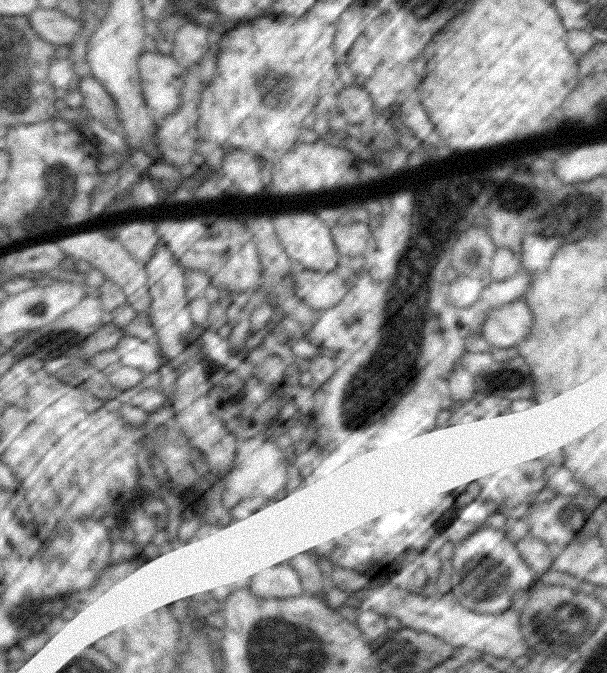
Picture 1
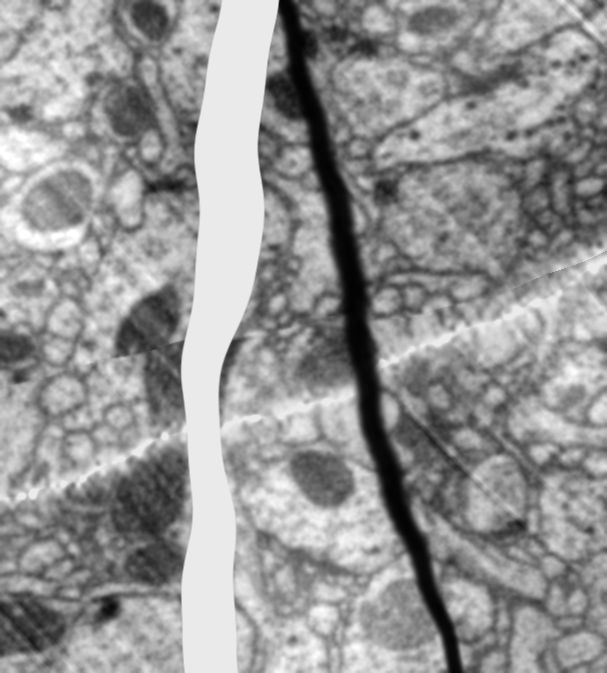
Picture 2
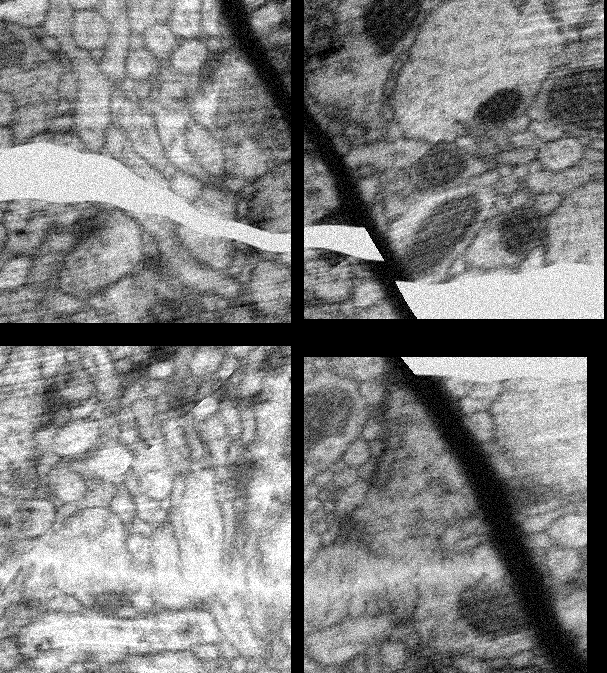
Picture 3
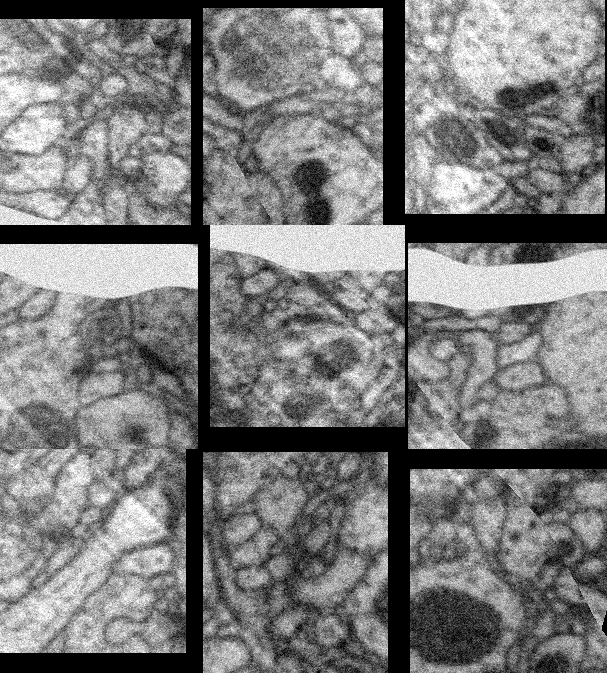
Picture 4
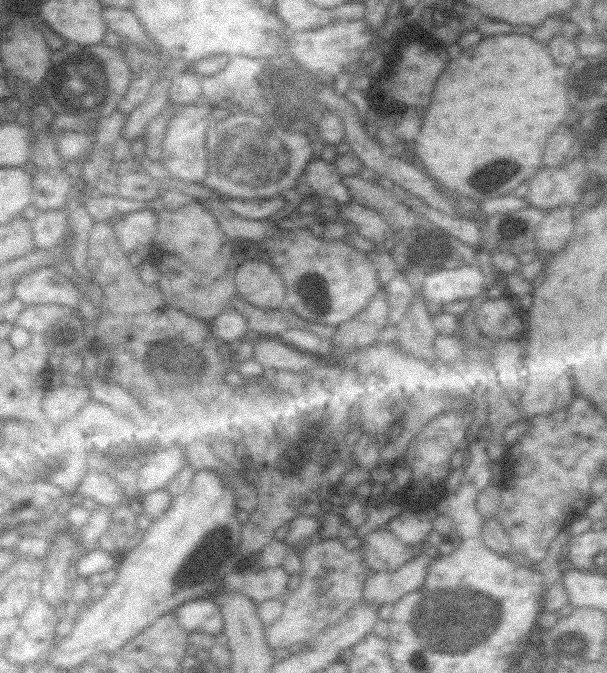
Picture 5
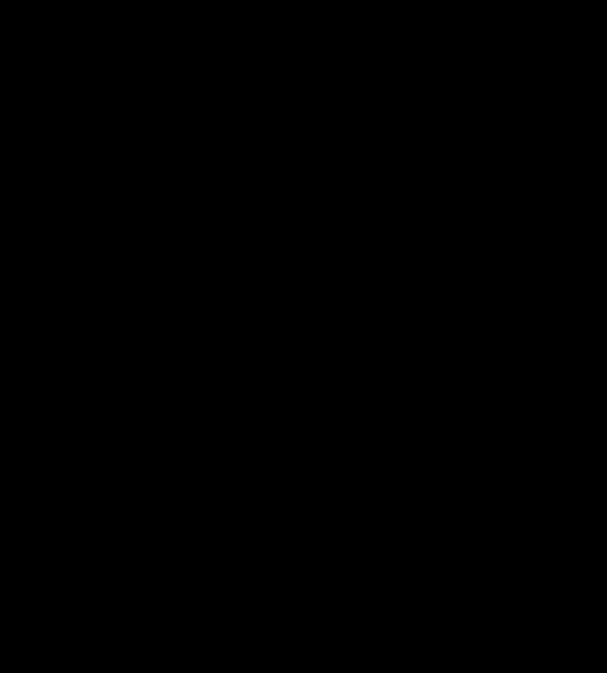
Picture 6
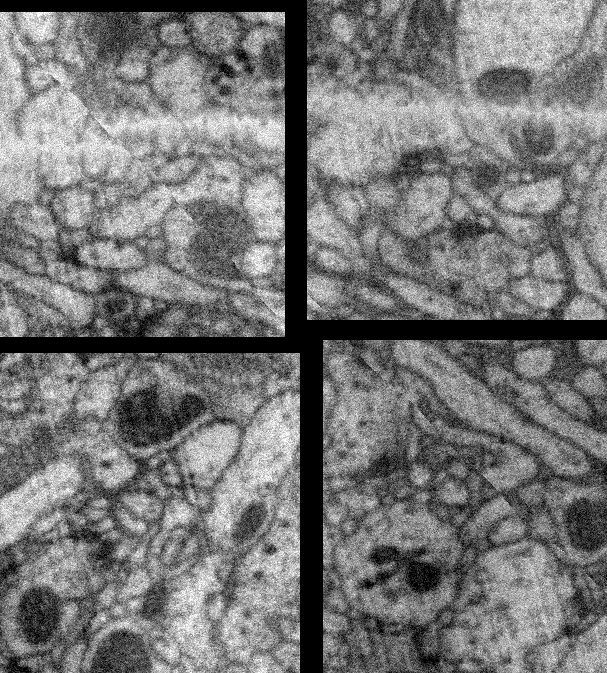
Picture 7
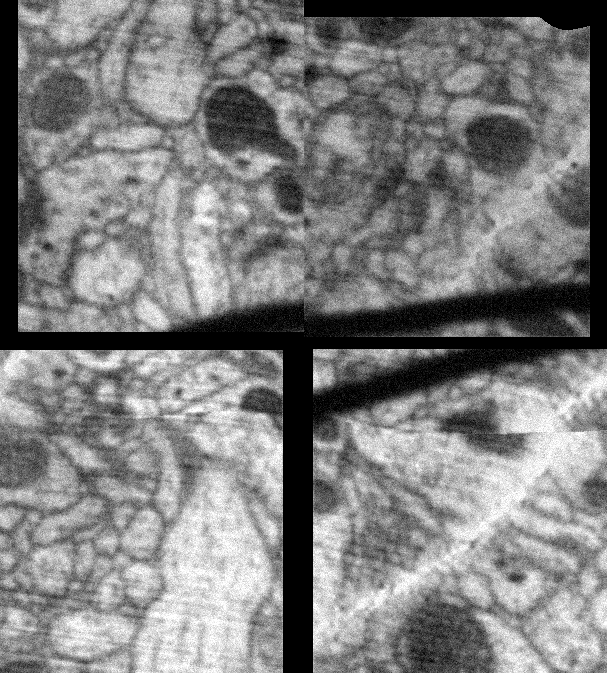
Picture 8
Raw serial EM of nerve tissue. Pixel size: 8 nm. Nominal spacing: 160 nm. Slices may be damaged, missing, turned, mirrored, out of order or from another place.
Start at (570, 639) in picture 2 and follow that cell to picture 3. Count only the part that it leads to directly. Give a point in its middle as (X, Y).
(91, 29)

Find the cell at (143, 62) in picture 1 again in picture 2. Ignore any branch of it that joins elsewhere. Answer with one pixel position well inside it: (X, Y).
(465, 614)

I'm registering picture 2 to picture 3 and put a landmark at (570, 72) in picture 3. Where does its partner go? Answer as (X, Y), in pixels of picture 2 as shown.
(38, 652)

